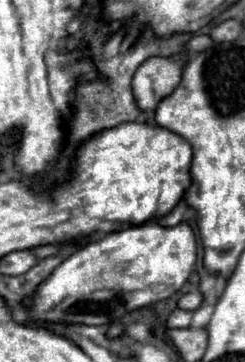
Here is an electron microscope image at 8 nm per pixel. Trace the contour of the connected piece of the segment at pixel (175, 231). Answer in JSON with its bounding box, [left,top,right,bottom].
[28,222,198,324]

